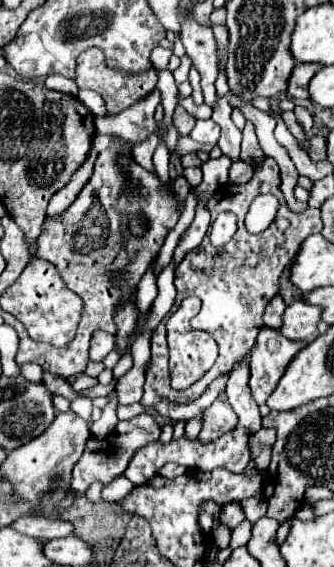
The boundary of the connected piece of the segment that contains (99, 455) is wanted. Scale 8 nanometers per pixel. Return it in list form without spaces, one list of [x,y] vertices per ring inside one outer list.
[[[141,413],[141,415],[133,417],[133,419],[119,421],[115,425],[113,433],[109,437],[105,437],[105,439],[89,437],[87,447],[85,447],[85,453],[81,455],[81,459],[77,461],[77,465],[73,469],[71,489],[75,493],[85,493],[93,481],[99,481],[103,485],[111,483],[115,477],[119,477],[127,469],[127,465],[133,459],[135,451],[141,449],[141,447],[145,447],[145,445],[149,445],[149,443],[153,443],[153,441],[157,441],[159,435],[161,435],[161,429],[153,421],[153,417],[147,415],[147,413]]]

